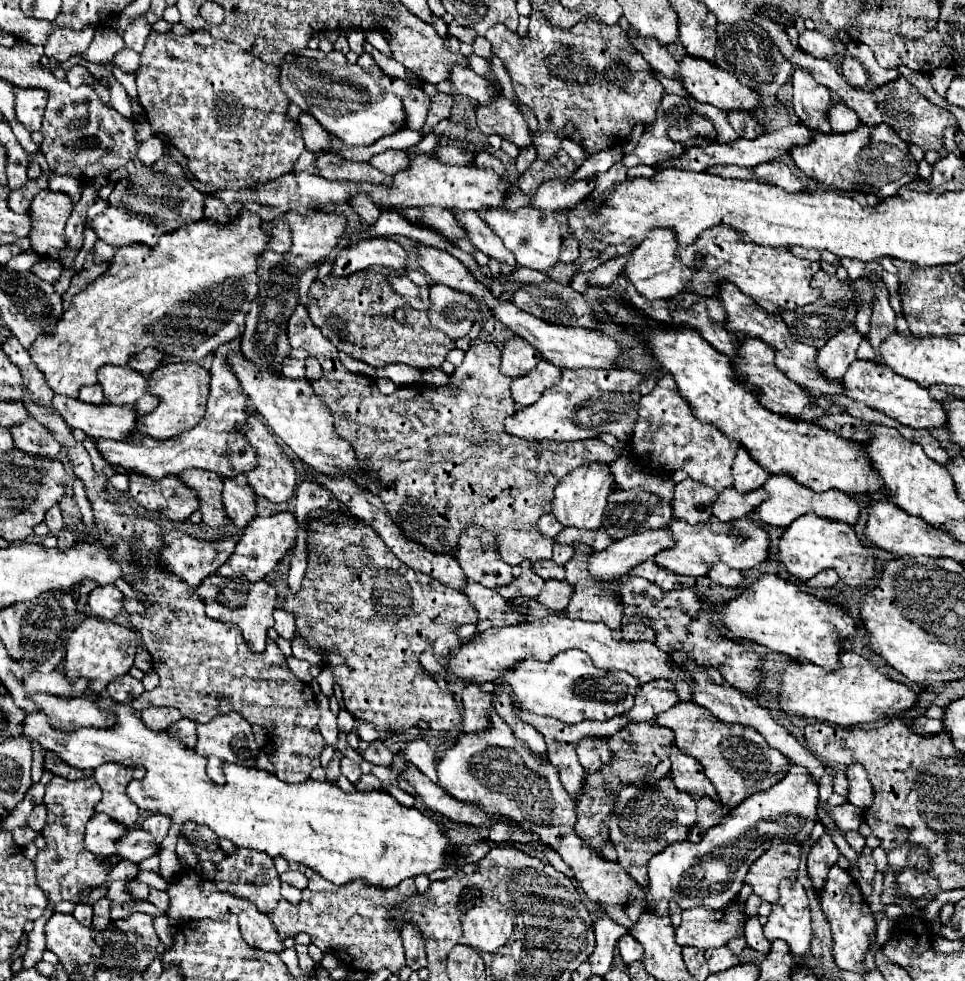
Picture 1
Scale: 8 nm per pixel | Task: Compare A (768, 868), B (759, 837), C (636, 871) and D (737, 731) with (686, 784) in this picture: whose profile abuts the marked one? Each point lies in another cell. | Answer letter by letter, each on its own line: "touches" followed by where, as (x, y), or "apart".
A: apart
B: apart
C: touches (681, 789)
D: touches (702, 769)

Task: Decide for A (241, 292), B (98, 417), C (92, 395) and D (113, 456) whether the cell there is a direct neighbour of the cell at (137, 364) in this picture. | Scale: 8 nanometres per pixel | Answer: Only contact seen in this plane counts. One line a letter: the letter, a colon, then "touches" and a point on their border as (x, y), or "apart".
A: touches (144, 349)
B: apart
C: apart
D: apart

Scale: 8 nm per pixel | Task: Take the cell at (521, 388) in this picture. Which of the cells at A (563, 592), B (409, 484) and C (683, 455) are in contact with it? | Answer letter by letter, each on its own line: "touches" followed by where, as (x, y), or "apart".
A: apart
B: touches (511, 394)
C: apart

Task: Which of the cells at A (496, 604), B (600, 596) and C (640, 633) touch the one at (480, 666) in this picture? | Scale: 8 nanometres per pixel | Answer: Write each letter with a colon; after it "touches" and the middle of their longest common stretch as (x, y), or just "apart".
A: touches (508, 625)
B: touches (592, 621)
C: touches (636, 640)

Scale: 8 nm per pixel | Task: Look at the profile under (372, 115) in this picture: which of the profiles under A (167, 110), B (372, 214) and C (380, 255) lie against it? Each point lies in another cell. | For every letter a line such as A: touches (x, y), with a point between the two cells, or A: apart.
A: touches (281, 87)
B: apart
C: apart

